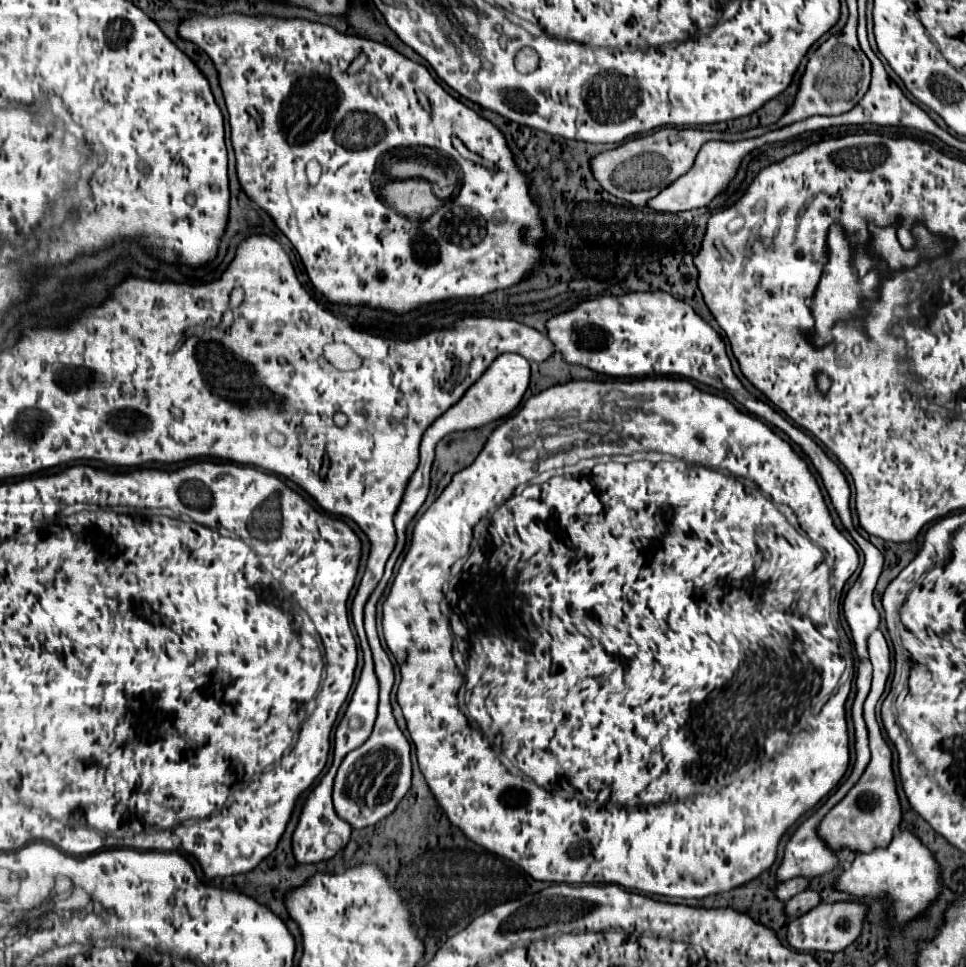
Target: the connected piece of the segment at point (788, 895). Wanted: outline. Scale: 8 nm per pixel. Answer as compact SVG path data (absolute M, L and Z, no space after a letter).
M791 878L791 880L785 880L785 882L781 882L781 884L777 886L777 898L781 898L781 900L787 902L787 900L791 900L795 894L807 890L807 886L809 886L809 880L807 880L807 878Z

